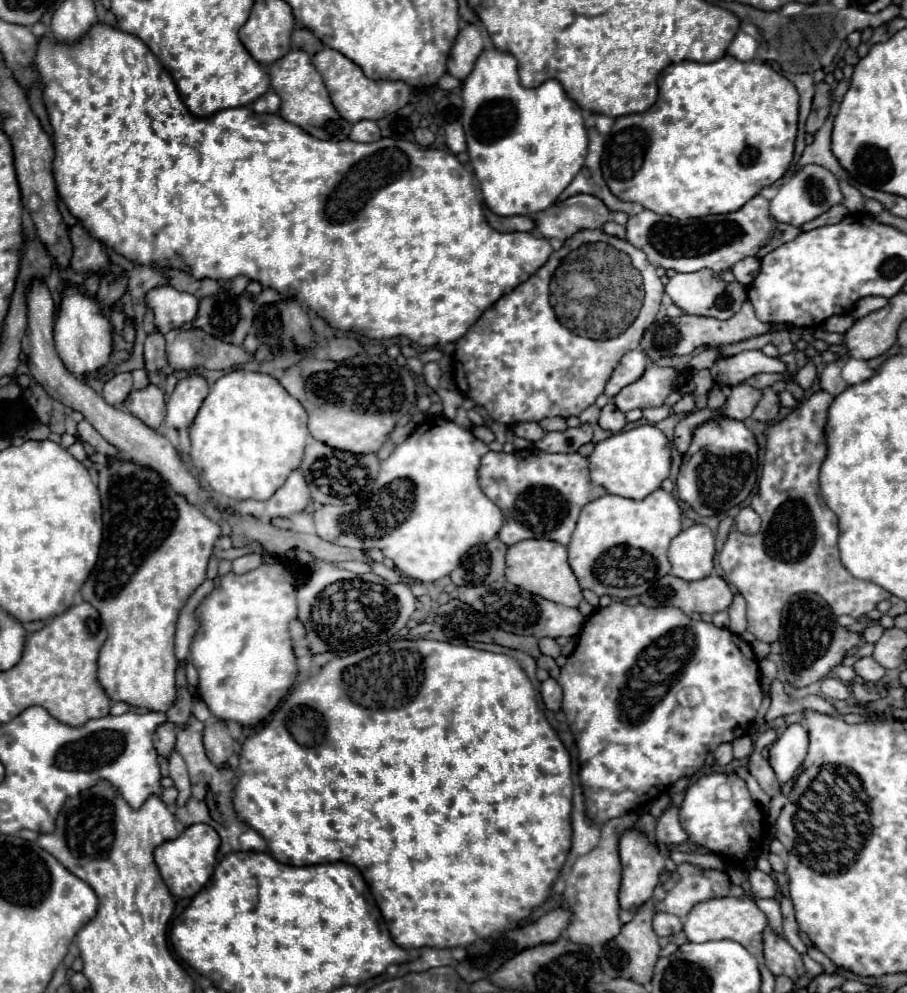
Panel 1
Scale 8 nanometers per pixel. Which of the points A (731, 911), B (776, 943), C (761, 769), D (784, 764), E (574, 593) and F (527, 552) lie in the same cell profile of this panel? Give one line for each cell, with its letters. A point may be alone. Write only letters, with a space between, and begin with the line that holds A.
A
B
C
D
E F

